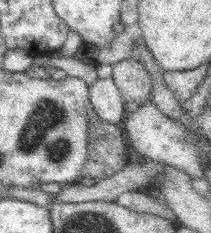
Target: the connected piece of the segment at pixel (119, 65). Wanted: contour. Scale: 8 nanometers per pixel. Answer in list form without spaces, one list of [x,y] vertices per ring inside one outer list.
[[[133,57],[117,62],[113,65],[111,76],[124,97],[127,112],[150,102],[152,79],[139,58]]]

